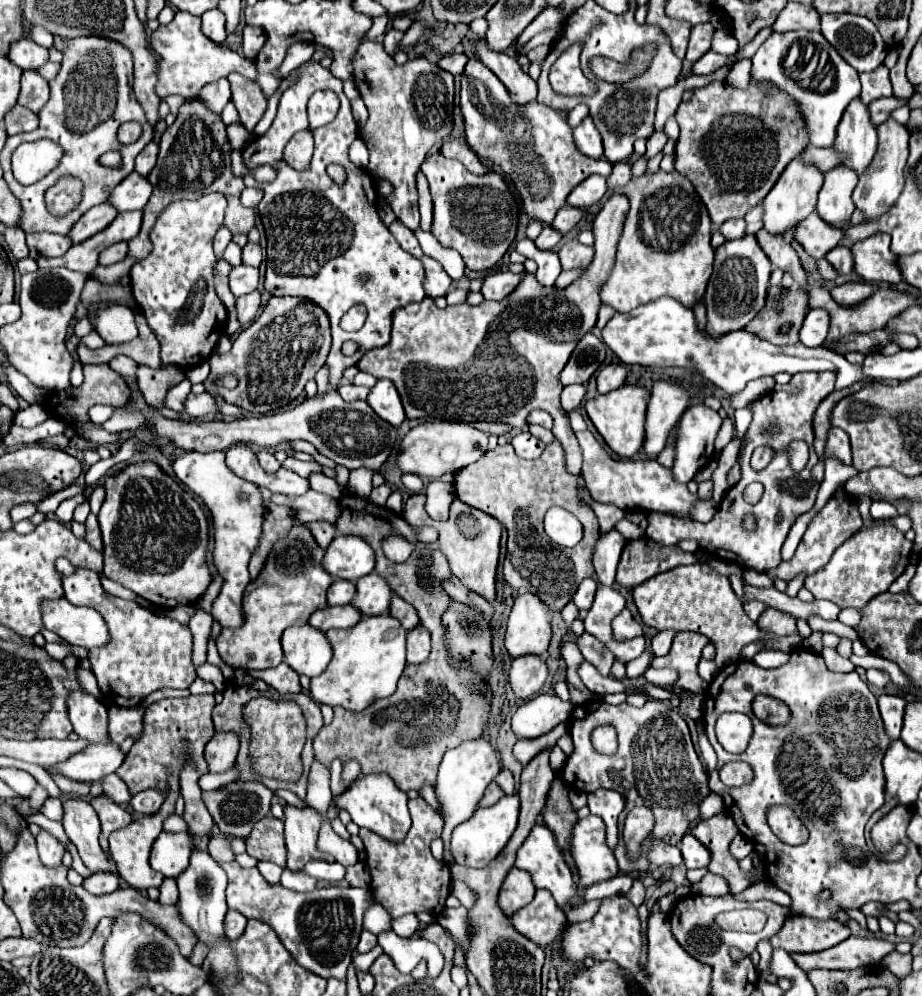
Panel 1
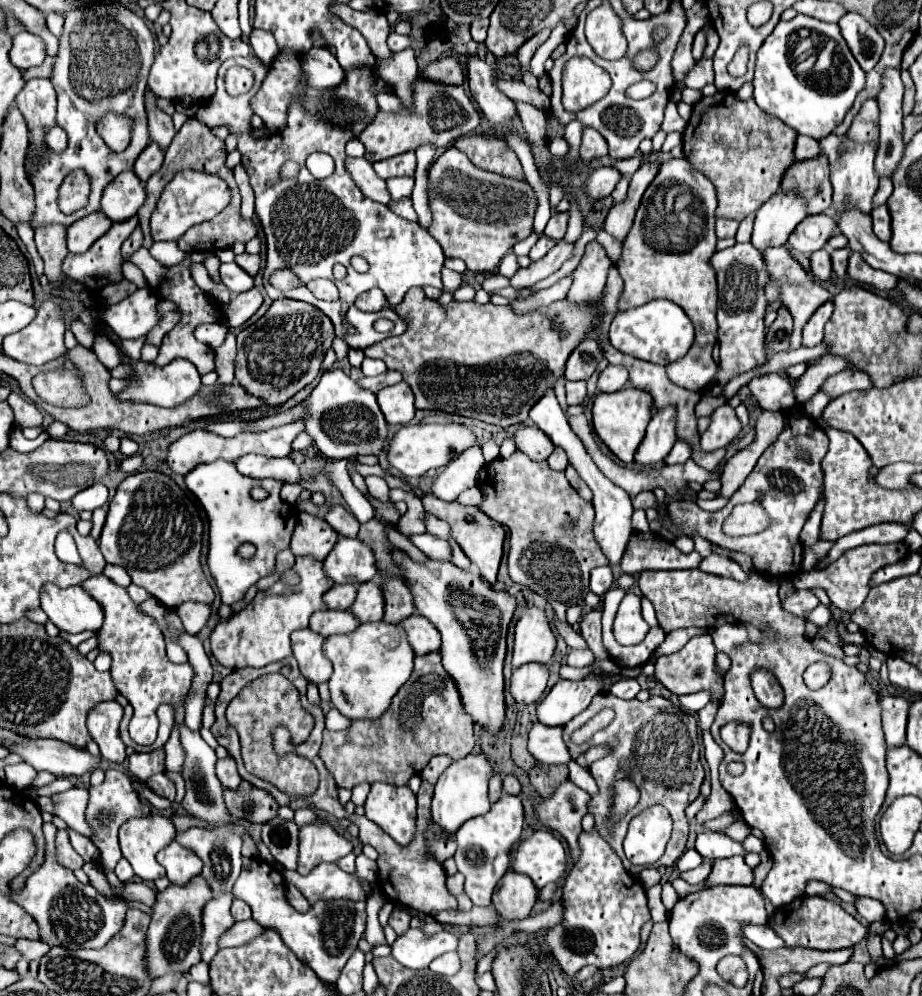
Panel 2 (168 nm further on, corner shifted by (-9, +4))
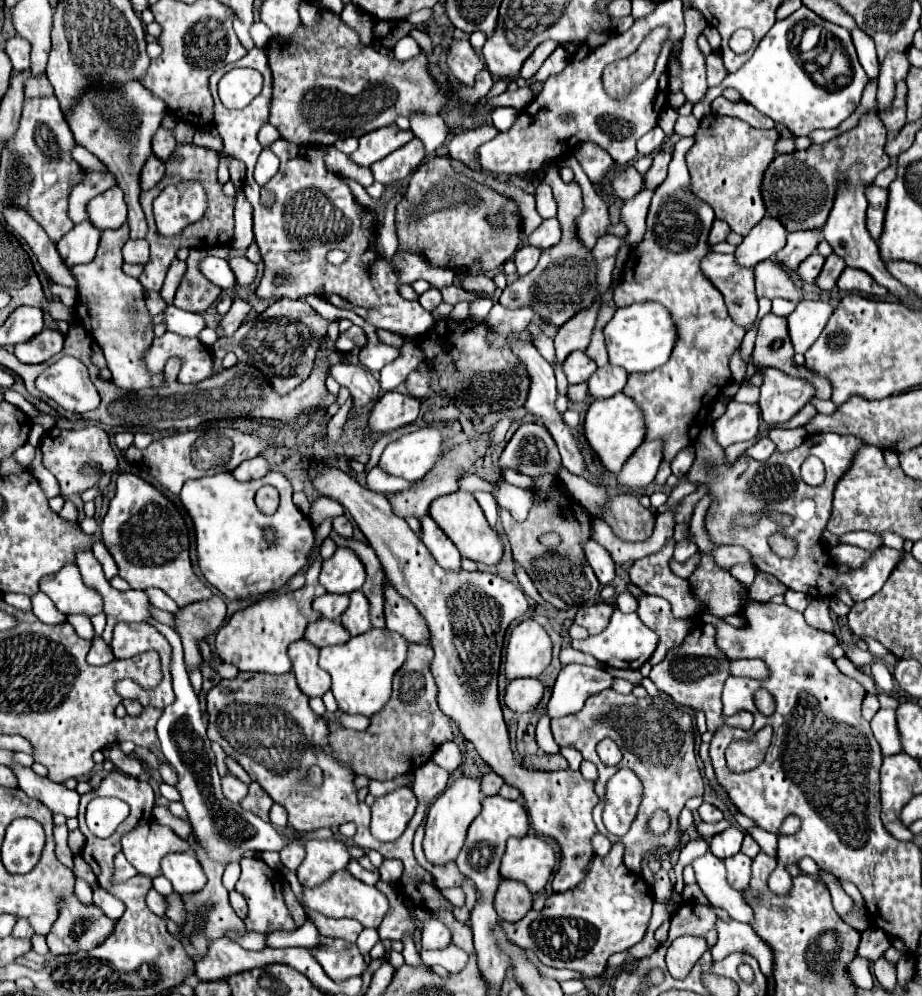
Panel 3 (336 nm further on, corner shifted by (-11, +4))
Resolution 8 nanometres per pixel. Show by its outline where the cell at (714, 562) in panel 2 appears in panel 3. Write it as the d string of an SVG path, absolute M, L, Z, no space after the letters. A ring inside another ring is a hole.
M692 556L688 562L676 562L676 560L670 560L670 570L676 574L676 576L682 576L682 578L688 578L696 566L696 556Z

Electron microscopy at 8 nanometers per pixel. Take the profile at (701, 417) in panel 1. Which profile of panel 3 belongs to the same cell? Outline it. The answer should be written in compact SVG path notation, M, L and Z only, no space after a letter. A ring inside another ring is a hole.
M732 400L728 404L728 410L714 422L714 434L722 448L728 448L736 442L750 442L756 440L760 432L760 406L754 404L742 404Z

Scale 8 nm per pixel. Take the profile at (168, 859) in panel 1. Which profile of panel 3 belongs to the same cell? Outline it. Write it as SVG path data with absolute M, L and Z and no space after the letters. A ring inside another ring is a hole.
M192 852L168 854L162 860L162 874L172 882L174 892L180 896L196 894L206 884L206 876L202 872L202 866Z

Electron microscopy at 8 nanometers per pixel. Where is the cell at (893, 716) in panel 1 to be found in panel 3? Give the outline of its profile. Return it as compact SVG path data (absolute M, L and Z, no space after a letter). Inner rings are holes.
M880 708L876 712L876 716L872 718L872 732L874 732L884 756L902 752L900 734L896 730L896 710Z

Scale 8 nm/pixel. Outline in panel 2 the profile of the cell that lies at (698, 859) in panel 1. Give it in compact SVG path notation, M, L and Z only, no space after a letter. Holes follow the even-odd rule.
M704 830L696 836L696 846L698 854L704 860L718 860L718 858L730 858L730 856L746 856L746 848L742 842L736 842L732 838L728 838L726 834L718 834L718 832L710 832Z

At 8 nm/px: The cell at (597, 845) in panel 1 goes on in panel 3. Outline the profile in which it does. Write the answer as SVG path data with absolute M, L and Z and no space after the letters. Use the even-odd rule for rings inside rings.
M614 844L608 856L594 856L592 866L580 886L552 894L542 912L530 910L518 922L502 922L508 938L520 948L532 950L538 960L552 968L572 968L590 978L604 972L612 954L638 944L652 914L652 892L640 874L630 874L622 862L624 848Z

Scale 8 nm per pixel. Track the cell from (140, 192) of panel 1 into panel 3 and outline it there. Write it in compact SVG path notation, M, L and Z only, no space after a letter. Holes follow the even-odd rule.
M112 186L104 194L88 202L88 220L100 232L116 230L126 222L126 202L124 192L118 186Z

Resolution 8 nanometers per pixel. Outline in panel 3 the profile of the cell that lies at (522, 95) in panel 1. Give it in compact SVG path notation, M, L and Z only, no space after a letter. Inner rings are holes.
M548 164L542 168L546 168L544 182L552 188L552 194L558 204L556 218L562 226L562 238L556 246L542 252L538 266L530 274L520 276L514 284L504 288L504 292L500 296L500 304L506 308L530 306L542 320L560 328L564 322L568 322L568 318L572 318L578 312L592 306L600 292L598 292L598 282L596 282L596 260L594 260L592 252L578 240L578 234L576 234L576 220L584 210L582 190L574 180L570 184L562 182L554 164Z

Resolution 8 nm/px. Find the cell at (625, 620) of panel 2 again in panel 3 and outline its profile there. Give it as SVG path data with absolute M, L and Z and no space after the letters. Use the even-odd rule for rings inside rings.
M622 592L622 594L618 596L618 608L620 608L622 612L636 612L638 602L636 602L636 598L634 598L630 592Z

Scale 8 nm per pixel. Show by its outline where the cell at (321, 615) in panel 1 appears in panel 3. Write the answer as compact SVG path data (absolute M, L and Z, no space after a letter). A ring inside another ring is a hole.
M320 618L318 622L314 622L306 628L304 638L310 644L314 644L316 648L324 648L324 646L336 646L336 644L348 642L350 634L344 630L344 626L340 626L340 622Z

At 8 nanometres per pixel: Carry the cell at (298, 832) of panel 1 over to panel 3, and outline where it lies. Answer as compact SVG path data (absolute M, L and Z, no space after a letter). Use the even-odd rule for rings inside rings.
M310 840L306 844L306 858L296 870L302 886L316 888L326 882L336 870L344 870L350 854L344 842L338 840Z

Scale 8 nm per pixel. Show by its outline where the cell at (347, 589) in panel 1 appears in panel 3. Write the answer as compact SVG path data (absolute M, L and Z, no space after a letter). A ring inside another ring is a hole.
M324 594L314 600L312 608L320 612L324 618L330 620L340 620L340 614L348 608L348 596L346 594Z

